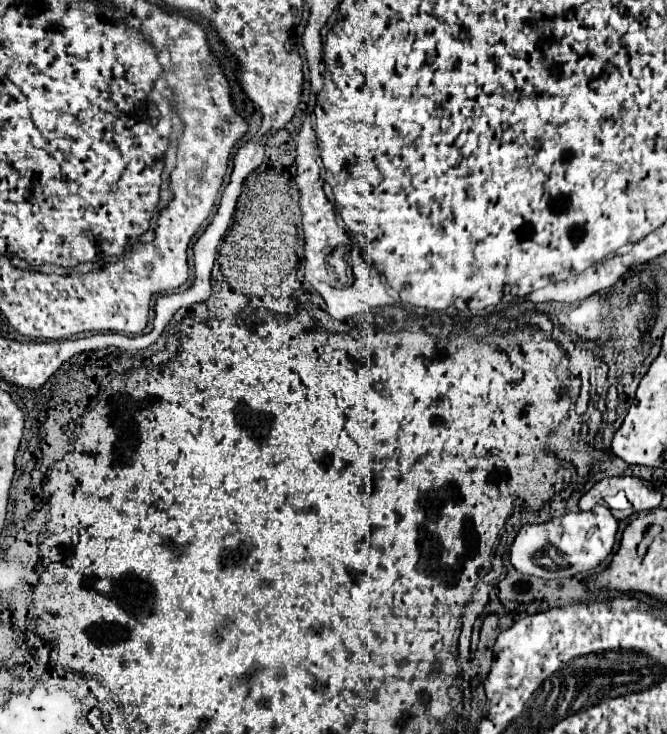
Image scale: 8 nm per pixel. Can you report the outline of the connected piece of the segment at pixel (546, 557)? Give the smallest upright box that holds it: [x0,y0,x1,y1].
[510,505,618,579]

